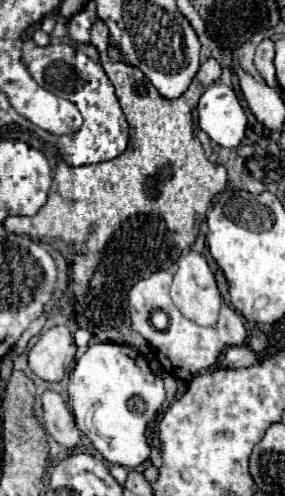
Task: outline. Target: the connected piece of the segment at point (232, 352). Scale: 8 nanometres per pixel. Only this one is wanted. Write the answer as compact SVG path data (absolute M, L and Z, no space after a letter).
M247 345L229 347L225 351L225 359L223 359L223 363L227 367L233 367L233 369L237 369L237 367L249 367L249 365L253 365L257 361L259 361L259 357Z

